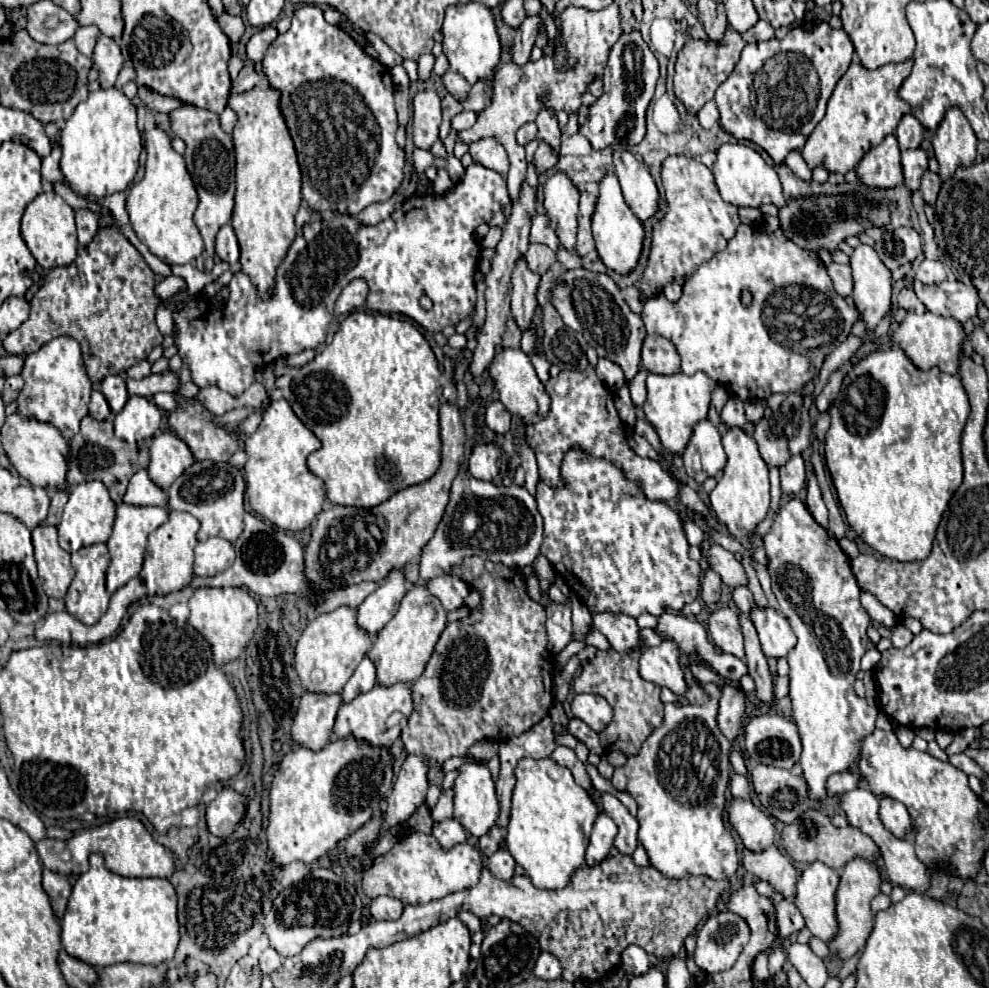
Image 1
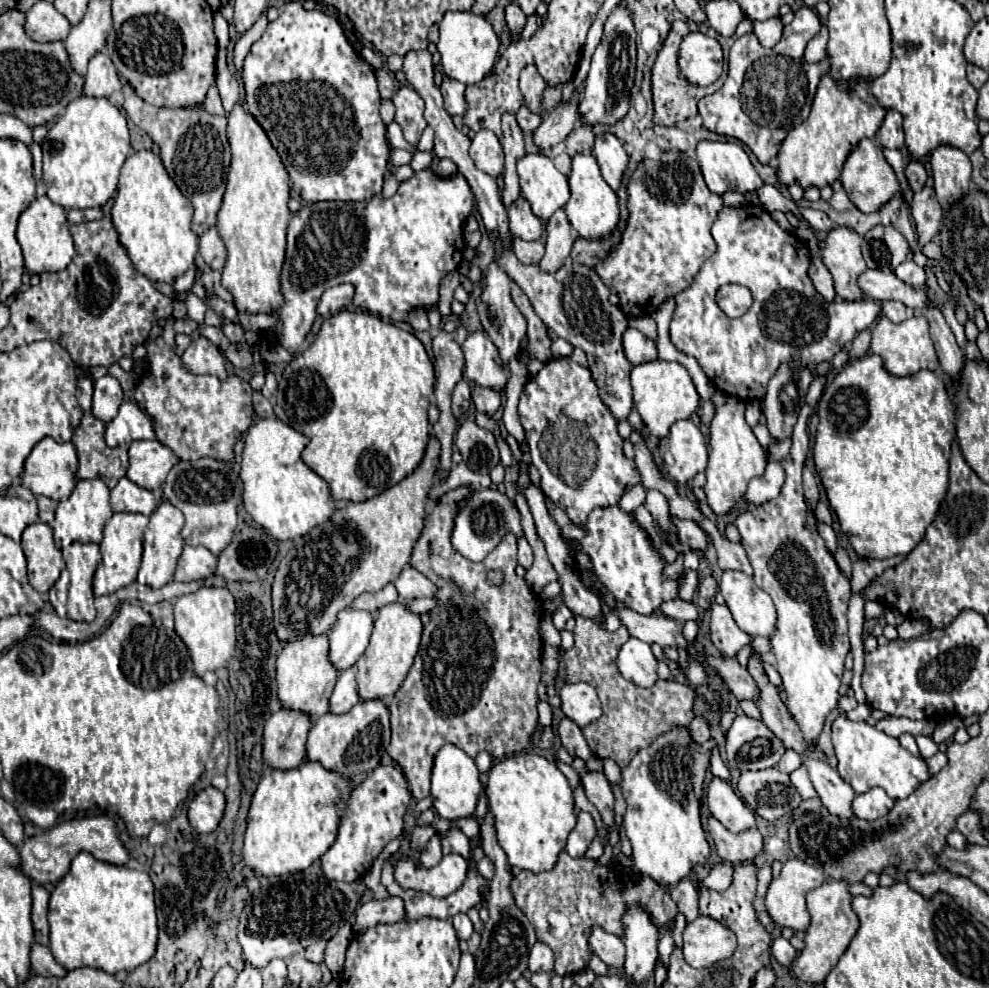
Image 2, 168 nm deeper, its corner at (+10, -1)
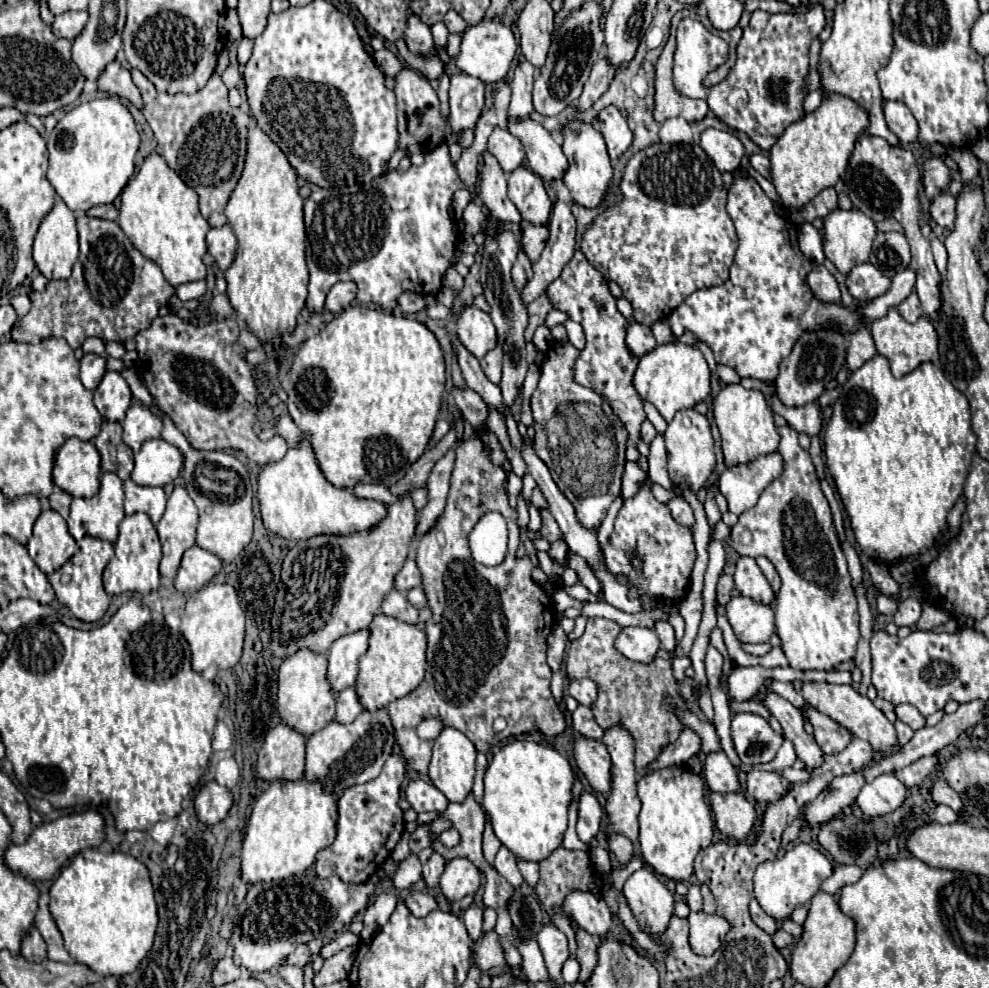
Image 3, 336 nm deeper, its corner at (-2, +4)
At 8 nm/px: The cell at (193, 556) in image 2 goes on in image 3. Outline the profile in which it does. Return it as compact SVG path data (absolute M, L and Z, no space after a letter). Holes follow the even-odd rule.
M192 546L182 556L178 576L174 578L174 588L184 596L194 594L206 586L220 572L220 568L222 562L218 556L202 550L200 546Z

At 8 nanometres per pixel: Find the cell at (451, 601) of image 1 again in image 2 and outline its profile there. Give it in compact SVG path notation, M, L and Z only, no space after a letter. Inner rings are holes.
M406 565L402 569L402 573L394 581L394 585L398 589L398 595L404 601L418 599L418 597L436 597L436 593L438 593L438 587L432 581L428 581L428 577L424 577L420 571L412 569L410 565Z

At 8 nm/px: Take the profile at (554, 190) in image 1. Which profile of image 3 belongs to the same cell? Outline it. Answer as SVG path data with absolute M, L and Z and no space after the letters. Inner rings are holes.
M510 118L508 132L516 136L526 148L526 160L532 172L544 180L556 180L564 176L566 156L562 146L550 136L550 132L532 118Z

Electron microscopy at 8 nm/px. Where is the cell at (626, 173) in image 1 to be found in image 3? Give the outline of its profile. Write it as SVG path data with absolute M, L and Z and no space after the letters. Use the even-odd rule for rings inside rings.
M616 106L602 108L598 114L598 122L600 122L600 132L608 146L608 154L612 160L616 160L632 144L632 130L628 128L626 118Z

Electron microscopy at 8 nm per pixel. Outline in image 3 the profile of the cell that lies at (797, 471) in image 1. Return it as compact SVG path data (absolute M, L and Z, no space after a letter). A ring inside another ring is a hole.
M770 452L766 456L756 456L748 464L736 464L726 468L720 474L718 490L728 502L728 510L740 516L748 508L756 504L764 488L780 476L782 456L778 452Z

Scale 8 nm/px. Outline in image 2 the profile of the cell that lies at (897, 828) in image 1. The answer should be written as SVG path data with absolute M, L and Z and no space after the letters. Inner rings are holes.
M876 787L876 789L870 789L868 793L856 795L852 807L854 807L854 815L858 819L874 821L876 817L884 817L894 807L894 799L890 799L884 793L884 789Z

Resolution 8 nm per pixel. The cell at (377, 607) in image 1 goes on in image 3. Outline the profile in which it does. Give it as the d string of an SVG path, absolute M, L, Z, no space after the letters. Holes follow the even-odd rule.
M354 632L338 638L328 650L328 682L332 692L342 692L356 682L358 658L368 648L370 632Z

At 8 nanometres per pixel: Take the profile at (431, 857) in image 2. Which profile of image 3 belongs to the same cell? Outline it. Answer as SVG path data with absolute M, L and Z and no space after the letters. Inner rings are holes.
M432 854L432 858L424 864L424 882L426 882L426 886L428 888L434 888L434 886L438 886L438 880L440 880L440 876L442 876L442 872L444 872L444 864L446 864L446 860L440 856L440 854Z

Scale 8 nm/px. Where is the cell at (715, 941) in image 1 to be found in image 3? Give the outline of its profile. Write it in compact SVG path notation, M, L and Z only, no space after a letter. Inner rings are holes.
M692 912L690 922L690 948L700 956L710 956L720 948L722 938L726 936L730 924L718 914Z

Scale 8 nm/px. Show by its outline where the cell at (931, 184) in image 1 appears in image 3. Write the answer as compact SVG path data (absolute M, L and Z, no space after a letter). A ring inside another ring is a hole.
M952 194L936 196L936 200L930 206L930 216L938 226L952 230L956 220L956 198Z

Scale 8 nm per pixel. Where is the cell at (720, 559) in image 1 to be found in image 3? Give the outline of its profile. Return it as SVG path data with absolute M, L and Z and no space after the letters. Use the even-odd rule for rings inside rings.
M674 496L674 498L670 498L670 500L666 502L666 506L668 506L668 510L670 510L670 514L674 516L676 522L680 522L680 524L684 524L684 526L694 526L692 508L690 508L690 504L688 504L684 498Z

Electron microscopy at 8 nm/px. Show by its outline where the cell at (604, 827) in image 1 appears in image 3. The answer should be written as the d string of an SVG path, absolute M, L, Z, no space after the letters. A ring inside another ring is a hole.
M582 792L578 802L578 824L576 824L576 832L582 842L588 844L598 834L602 816L604 816L604 810L596 800L596 796L592 792Z

